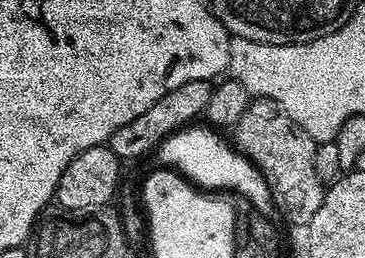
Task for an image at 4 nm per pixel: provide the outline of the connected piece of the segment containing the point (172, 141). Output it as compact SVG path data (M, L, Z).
M190 126L185 129L179 129L169 136L164 143L160 144L155 151L154 159L156 158L157 164L162 168L171 168L178 172L179 175L183 175L192 184L200 187L204 190L212 192L222 192L224 188L230 188L234 190L236 195L246 199L250 206L257 210L258 213L263 214L264 218L268 218L269 221L279 223L281 216L277 206L275 206L274 200L271 198L271 191L268 190L267 183L264 182L263 176L260 174L257 167L245 156L242 155L233 145L226 139L221 137L221 133L206 128L198 128L199 126Z

